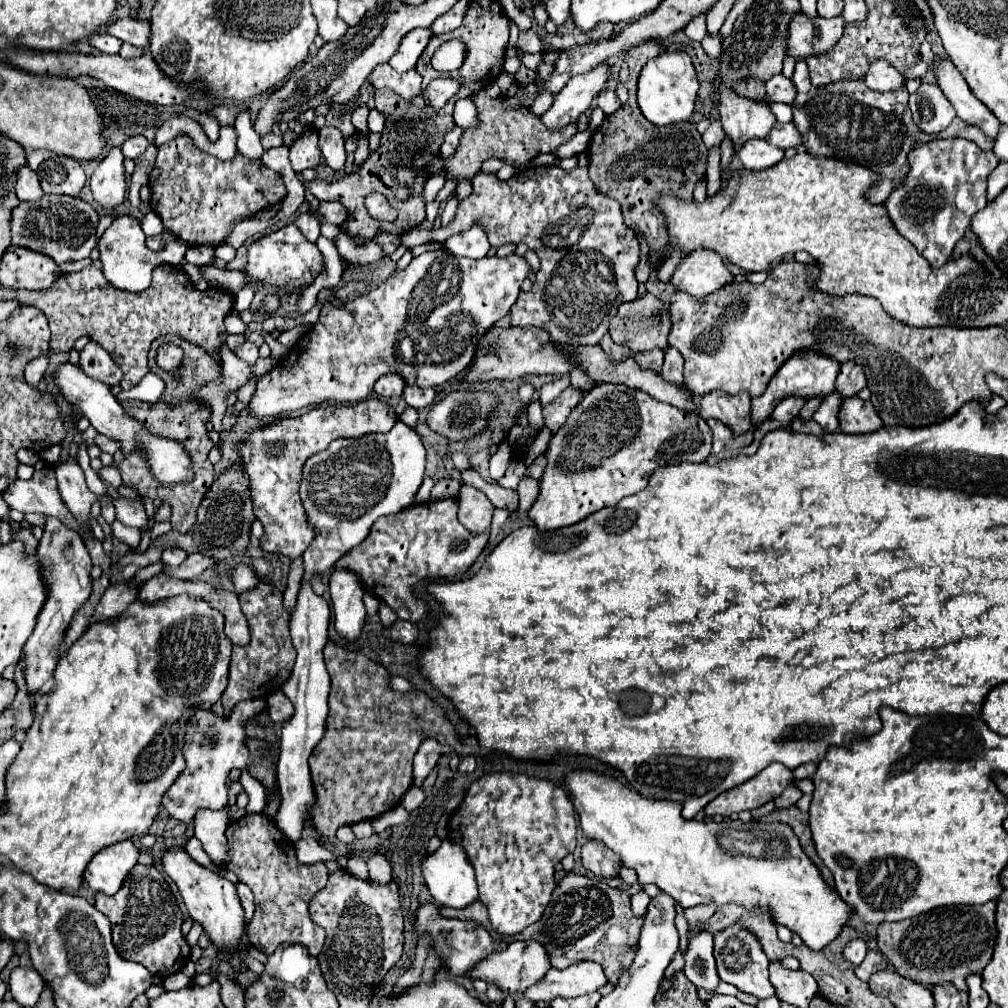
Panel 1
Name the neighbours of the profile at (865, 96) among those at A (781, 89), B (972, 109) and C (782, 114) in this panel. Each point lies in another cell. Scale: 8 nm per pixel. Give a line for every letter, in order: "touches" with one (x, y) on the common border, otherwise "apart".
A: touches (794, 89)
B: touches (976, 126)
C: touches (792, 111)

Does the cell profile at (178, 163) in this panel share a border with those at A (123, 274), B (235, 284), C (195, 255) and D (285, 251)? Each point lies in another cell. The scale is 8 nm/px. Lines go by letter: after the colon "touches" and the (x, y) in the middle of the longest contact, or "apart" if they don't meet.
A: touches (182, 241)
B: apart
C: touches (203, 242)
D: apart

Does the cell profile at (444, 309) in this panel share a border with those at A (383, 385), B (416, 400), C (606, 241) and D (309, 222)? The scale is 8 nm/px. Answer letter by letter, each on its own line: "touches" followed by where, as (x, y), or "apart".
A: touches (388, 374)
B: touches (420, 386)
C: touches (513, 303)
D: apart

